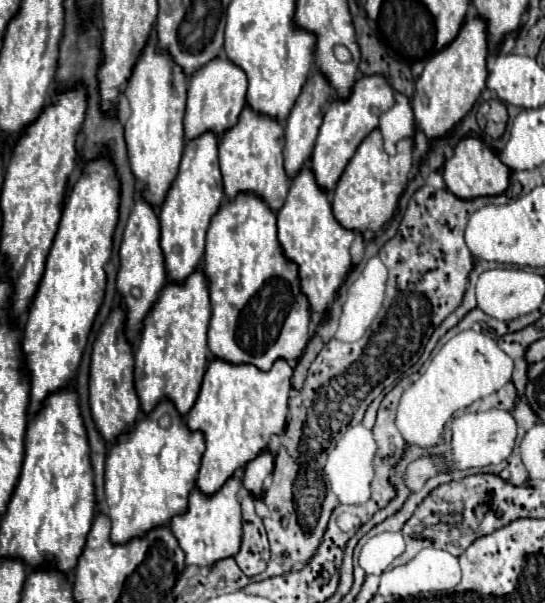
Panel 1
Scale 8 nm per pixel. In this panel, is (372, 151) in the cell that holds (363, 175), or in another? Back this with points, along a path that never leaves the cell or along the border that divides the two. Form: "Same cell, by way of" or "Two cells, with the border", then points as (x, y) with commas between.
Same cell, by way of (357, 164), (370, 159)

